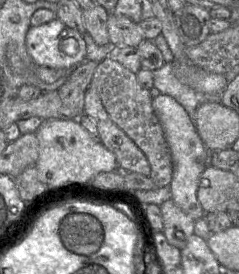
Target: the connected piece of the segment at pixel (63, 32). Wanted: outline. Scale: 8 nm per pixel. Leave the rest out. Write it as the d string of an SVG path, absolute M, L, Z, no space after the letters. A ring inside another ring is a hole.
M58 18L30 26L26 34L26 48L34 63L41 67L67 70L87 60L84 37Z

